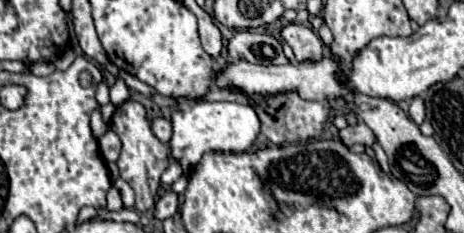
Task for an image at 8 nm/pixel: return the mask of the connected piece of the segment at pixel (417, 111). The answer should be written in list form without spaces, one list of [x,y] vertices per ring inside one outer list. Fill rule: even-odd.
[[[417,96],[411,100],[411,106],[409,106],[409,116],[415,124],[421,124],[425,120],[425,106],[423,106],[423,98]]]

